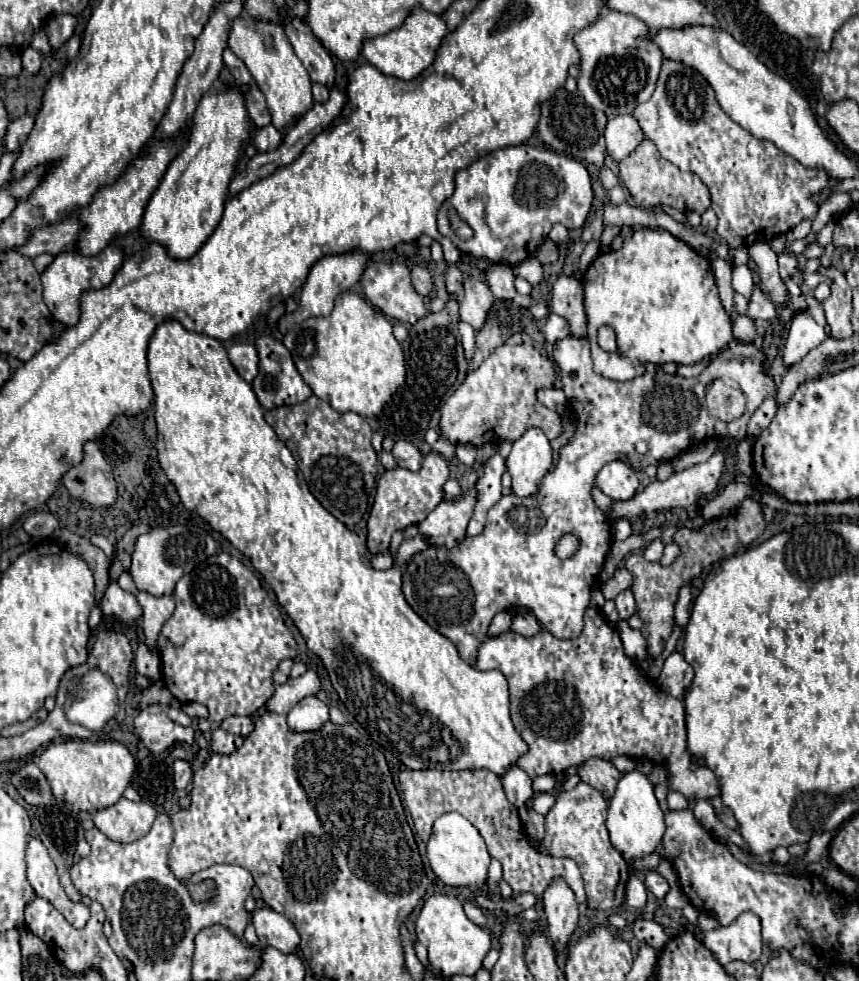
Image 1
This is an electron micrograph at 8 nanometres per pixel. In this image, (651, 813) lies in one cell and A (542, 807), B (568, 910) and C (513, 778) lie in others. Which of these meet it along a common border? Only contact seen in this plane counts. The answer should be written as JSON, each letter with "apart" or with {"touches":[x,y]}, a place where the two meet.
{"A":"apart","B":"apart","C":"apart"}

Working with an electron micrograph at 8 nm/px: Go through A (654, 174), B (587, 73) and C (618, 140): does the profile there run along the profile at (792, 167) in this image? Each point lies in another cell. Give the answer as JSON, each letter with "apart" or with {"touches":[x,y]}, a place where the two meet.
{"A":{"touches":[680,168]},"B":{"touches":[654,88]},"C":{"touches":[639,125]}}

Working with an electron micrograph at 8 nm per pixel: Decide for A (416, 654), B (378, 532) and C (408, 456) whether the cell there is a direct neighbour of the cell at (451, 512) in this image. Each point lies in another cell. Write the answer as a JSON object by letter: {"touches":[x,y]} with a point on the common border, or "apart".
{"A":{"touches":[426,535]},"B":{"touches":[430,512]},"C":"apart"}

